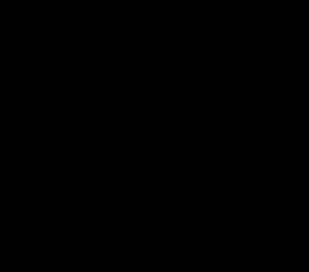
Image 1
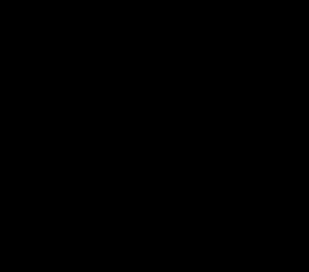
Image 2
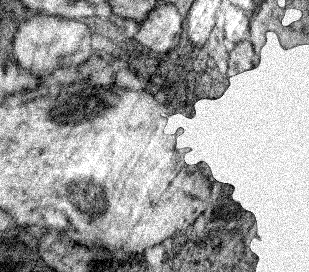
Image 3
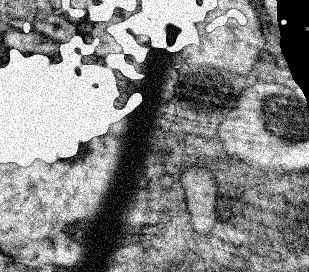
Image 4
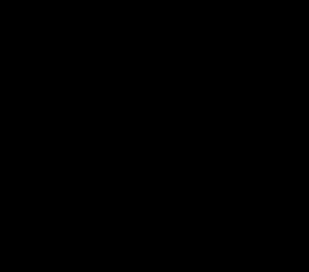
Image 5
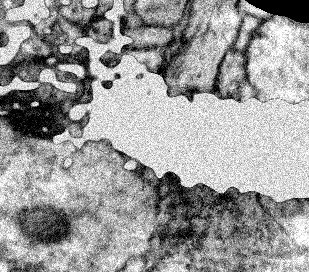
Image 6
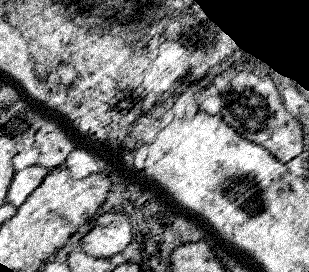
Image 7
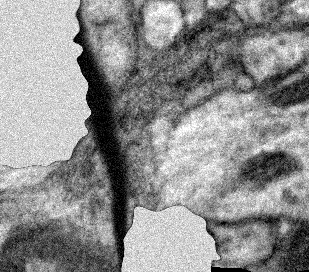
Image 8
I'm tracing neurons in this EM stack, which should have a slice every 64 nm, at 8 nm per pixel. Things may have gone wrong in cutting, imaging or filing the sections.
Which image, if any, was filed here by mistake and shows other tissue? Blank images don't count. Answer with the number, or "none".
none

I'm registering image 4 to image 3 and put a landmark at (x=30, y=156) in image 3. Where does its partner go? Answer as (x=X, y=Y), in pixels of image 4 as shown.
(x=41, y=195)

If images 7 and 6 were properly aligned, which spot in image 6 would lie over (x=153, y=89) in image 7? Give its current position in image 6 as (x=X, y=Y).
(x=166, y=260)

